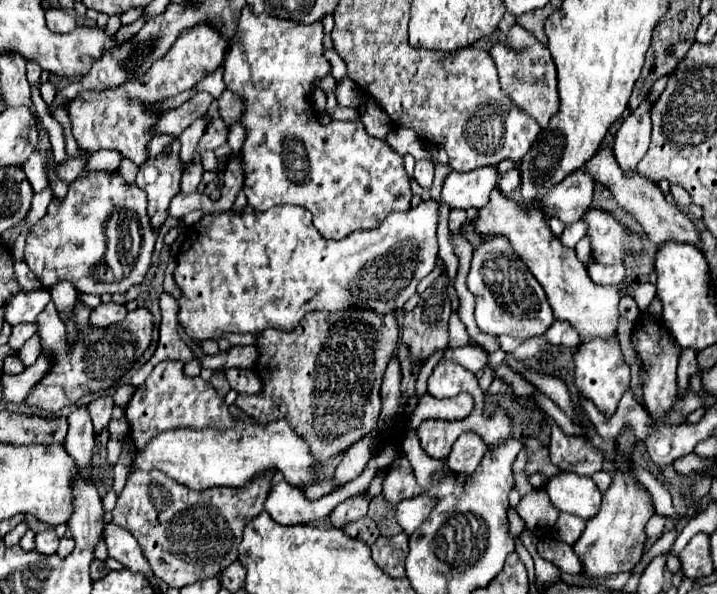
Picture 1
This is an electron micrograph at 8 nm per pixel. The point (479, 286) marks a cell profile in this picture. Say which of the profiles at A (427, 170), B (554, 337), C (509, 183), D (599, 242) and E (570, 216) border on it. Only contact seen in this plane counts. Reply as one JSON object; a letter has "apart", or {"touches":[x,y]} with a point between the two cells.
{"A":"apart","B":{"touches":[548,327]},"C":"apart","D":"apart","E":"apart"}

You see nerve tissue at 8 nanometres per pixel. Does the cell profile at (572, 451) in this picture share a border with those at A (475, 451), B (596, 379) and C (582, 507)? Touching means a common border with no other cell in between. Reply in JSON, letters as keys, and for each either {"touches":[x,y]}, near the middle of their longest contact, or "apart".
{"A":"apart","B":"apart","C":{"touches":[576,474]}}

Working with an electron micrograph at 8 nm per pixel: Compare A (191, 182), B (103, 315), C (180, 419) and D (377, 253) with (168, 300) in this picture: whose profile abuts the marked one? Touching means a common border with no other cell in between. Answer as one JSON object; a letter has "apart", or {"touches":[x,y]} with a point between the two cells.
{"A":"apart","B":"apart","C":{"touches":[159,363]},"D":{"touches":[177,314]}}

